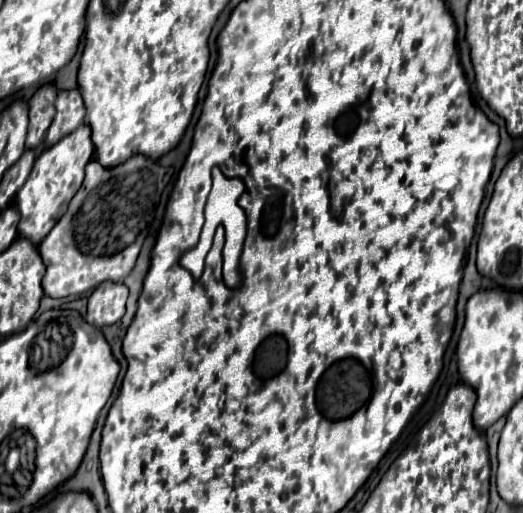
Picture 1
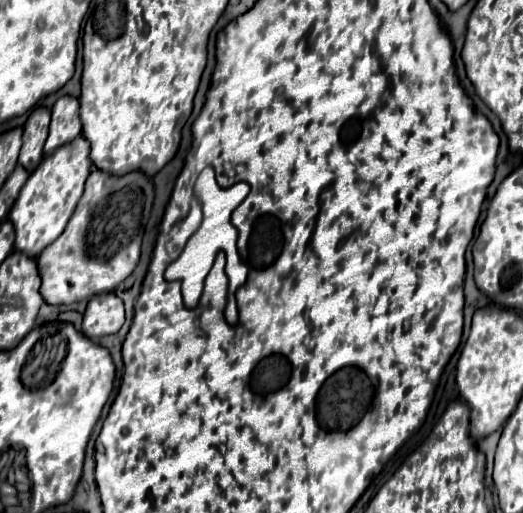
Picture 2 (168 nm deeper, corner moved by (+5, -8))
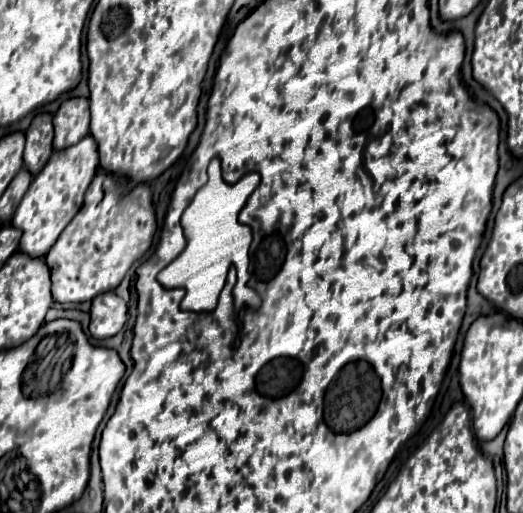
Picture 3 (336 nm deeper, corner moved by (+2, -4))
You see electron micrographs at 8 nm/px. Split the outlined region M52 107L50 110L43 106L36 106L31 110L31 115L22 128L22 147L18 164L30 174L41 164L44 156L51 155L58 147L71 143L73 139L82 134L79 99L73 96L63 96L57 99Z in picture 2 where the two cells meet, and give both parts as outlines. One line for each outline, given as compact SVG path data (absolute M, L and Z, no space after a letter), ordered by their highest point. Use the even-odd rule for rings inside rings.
M63 96L52 107L44 156L51 155L58 147L71 143L82 134L79 99Z
M43 106L31 110L27 123L22 128L22 147L18 164L33 173L44 159L44 145L49 133L51 111Z

